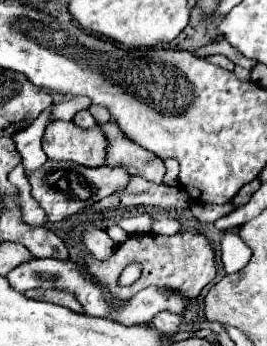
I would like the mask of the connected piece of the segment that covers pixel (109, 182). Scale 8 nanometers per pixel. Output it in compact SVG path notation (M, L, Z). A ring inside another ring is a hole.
M48 159L40 169L32 171L28 175L28 181L32 185L32 197L40 203L40 207L46 211L46 217L50 223L64 221L80 211L84 211L88 205L94 205L96 201L104 199L106 195L124 189L128 185L128 173L120 167L84 167L74 161L52 161Z

